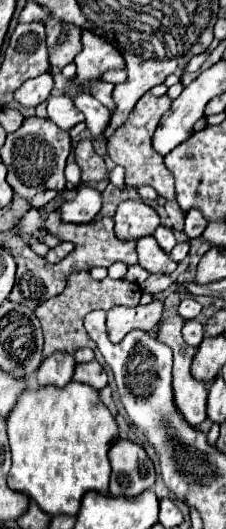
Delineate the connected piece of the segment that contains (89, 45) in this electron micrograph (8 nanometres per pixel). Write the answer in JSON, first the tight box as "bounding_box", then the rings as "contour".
{"bounding_box":[74,31,124,89],"contour":[[[82,31],[82,43],[84,43],[84,49],[74,59],[74,63],[76,63],[74,83],[80,89],[86,87],[90,81],[100,79],[102,73],[106,73],[110,69],[124,69],[124,57],[106,39],[98,37],[90,31]]]}

